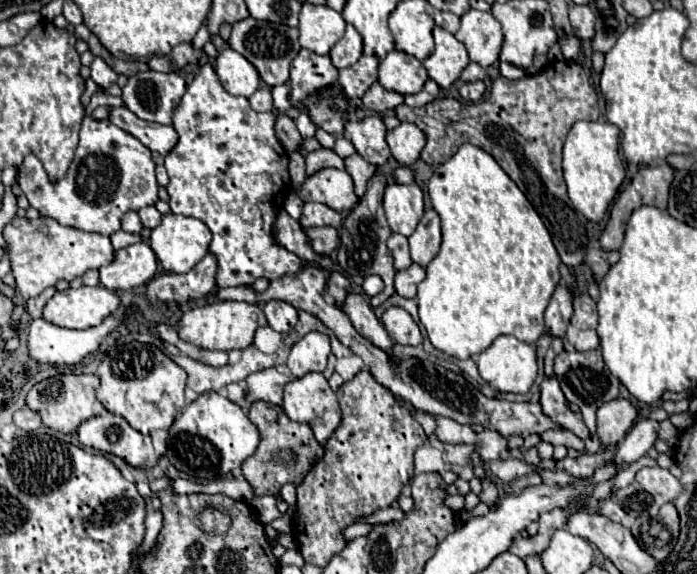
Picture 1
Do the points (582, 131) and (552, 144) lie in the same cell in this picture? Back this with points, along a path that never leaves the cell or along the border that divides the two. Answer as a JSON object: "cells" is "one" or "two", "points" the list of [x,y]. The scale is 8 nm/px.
{"cells":"two","points":[[585,217],[576,211],[569,198],[562,169],[562,151],[566,137],[575,122],[600,121],[603,119]]}

